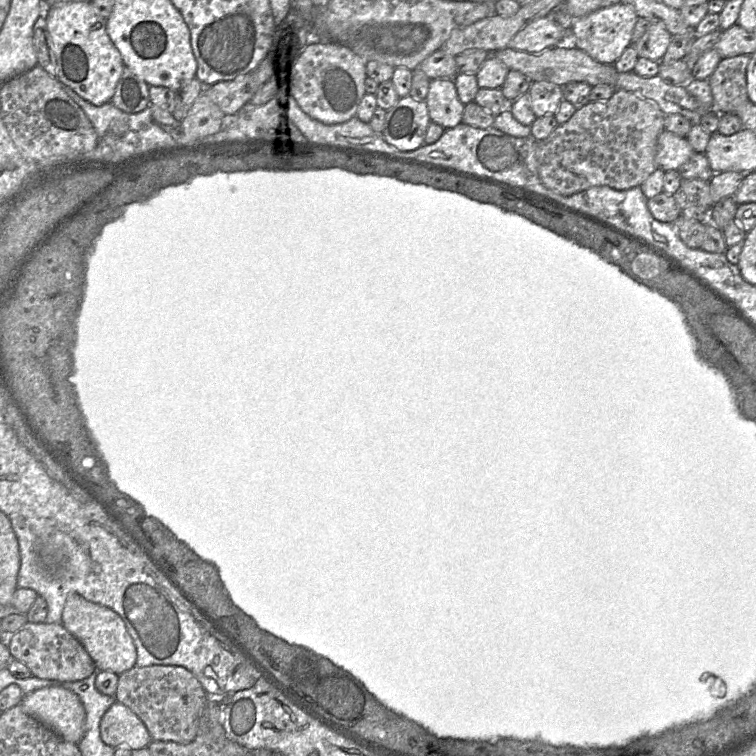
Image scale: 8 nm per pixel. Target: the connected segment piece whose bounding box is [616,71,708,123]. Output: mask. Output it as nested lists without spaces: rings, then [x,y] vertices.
[[[633,71],[618,73],[616,89],[632,92],[636,96],[655,102],[665,114],[679,114],[692,123],[698,123],[708,112],[688,93],[684,85],[670,85],[661,77],[641,77]]]

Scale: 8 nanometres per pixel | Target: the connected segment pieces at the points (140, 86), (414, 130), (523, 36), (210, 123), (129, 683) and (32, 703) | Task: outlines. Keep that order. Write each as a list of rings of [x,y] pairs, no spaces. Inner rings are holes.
[[[124,66],[116,85],[112,104],[126,113],[139,113],[150,105],[149,85]]]
[[[407,95],[386,111],[383,138],[399,150],[415,150],[426,145],[424,139],[430,122],[426,102]]]
[[[552,14],[528,23],[511,40],[509,48],[528,53],[540,53],[547,49],[567,43],[566,29],[557,23]]]
[[[203,91],[181,121],[181,127],[188,136],[204,138],[220,129],[223,117],[223,112]]]
[[[172,665],[134,666],[119,674],[116,701],[131,709],[145,724],[152,741],[190,743],[198,734],[207,693],[186,668]]]
[[[49,686],[26,694],[23,710],[59,734],[78,744],[85,732],[85,709],[78,695],[63,687]]]

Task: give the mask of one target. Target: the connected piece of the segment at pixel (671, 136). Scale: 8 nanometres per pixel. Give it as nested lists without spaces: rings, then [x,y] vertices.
[[[663,130],[657,141],[656,167],[664,171],[677,170],[694,153],[685,137]]]

